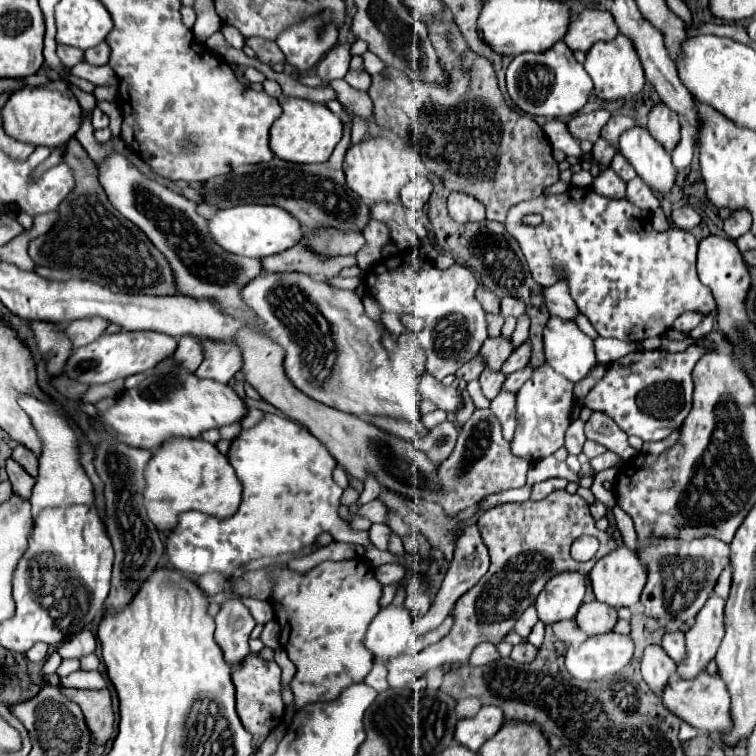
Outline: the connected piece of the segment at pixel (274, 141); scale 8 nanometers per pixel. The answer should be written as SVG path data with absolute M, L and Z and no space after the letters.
M281 96L279 102L283 114L273 122L269 130L269 146L273 154L285 158L287 162L297 162L297 164L315 164L329 160L329 154L343 136L341 120L325 104L319 102L289 98L289 96Z

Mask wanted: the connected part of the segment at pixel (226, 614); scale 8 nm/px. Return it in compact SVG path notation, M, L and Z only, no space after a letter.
M229 600L215 616L215 640L221 646L223 658L231 668L239 666L249 654L249 634L255 628L255 620L241 600Z

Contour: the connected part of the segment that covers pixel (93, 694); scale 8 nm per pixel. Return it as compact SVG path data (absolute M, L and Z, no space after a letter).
M63 688L63 694L79 704L85 716L85 724L93 734L93 744L103 746L113 734L113 710L111 710L111 694L107 688L103 690L77 690Z

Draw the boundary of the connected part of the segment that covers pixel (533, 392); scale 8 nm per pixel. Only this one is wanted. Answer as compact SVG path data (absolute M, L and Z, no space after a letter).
M543 364L539 368L535 368L533 376L517 392L517 420L519 420L519 426L517 426L515 438L511 442L513 454L515 456L521 456L521 458L525 458L529 462L535 462L535 460L547 458L555 450L559 450L563 446L563 436L565 436L565 430L569 426L571 408L573 408L573 382L561 378L561 374L557 374L549 364Z

